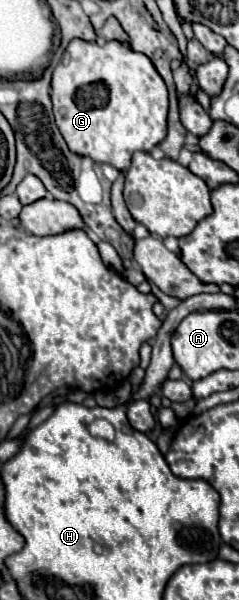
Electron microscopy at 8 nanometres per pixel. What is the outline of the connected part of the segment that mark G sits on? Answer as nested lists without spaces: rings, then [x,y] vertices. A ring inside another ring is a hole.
[[[73,38],[61,62],[53,70],[51,98],[57,128],[61,130],[69,150],[79,156],[91,156],[101,164],[113,164],[119,170],[129,168],[133,152],[149,152],[167,134],[167,88],[163,78],[145,54],[135,52],[129,44],[117,40],[109,40],[99,46],[97,42]]]

